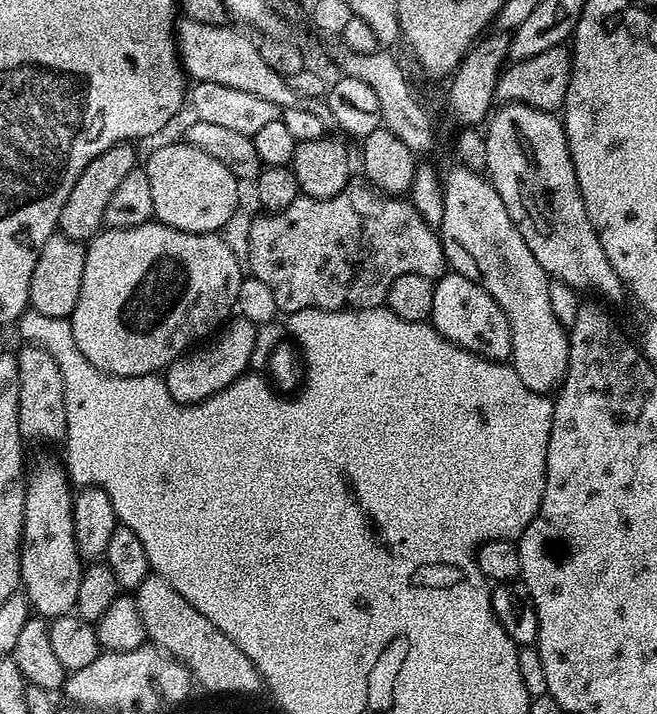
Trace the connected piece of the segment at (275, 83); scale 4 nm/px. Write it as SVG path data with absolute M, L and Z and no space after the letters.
M186 18L177 25L176 37L181 65L191 79L218 82L219 85L257 94L260 98L274 102L282 110L299 105L300 97L289 87L285 77L271 70L263 61L259 45L242 33L230 29L230 26L212 26Z

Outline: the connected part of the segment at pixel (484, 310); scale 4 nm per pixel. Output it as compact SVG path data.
M449 271L435 281L430 323L452 344L475 356L504 362L512 355L512 335L506 314L480 284L457 272Z

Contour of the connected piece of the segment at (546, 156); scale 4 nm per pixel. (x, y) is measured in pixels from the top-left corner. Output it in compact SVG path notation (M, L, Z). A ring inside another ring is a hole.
M505 104L491 113L484 141L488 159L487 175L498 190L514 226L518 226L518 234L522 234L526 246L530 246L530 254L538 258L549 277L561 280L577 290L589 288L590 291L597 292L600 296L609 296L612 300L625 295L626 289L610 266L602 250L602 242L586 214L563 123L551 112L543 112L525 104Z

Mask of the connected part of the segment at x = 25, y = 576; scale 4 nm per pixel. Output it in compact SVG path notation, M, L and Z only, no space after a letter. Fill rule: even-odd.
M44 460L41 464L31 465L30 471L26 476L26 483L24 485L24 537L20 540L20 582L22 585L23 595L28 597L29 605L33 609L36 608L41 617L51 618L53 616L67 616L75 609L76 599L78 598L78 582L80 581L80 574L82 571L82 561L76 543L74 542L74 518L72 517L72 498L74 495L73 485L68 479L68 474L63 463L55 464L52 460Z

